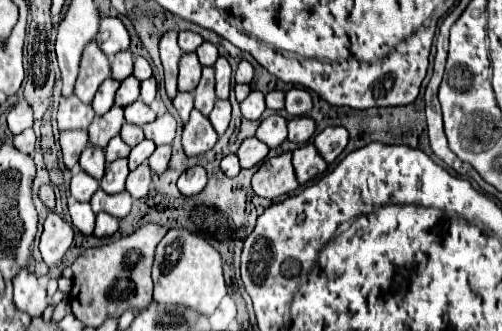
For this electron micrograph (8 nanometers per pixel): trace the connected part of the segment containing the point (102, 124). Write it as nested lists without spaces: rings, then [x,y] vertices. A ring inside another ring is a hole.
[[[113,106],[107,114],[97,116],[93,120],[93,124],[89,126],[89,130],[87,130],[89,132],[89,144],[99,146],[99,148],[107,148],[109,140],[119,134],[119,130],[121,130],[123,124],[125,124],[123,108]]]

